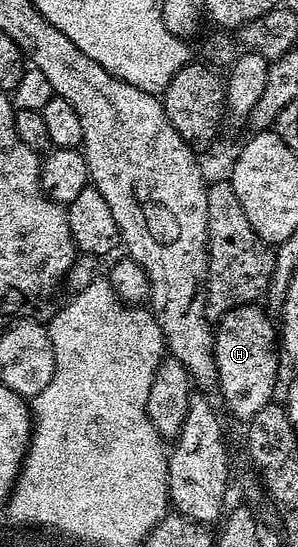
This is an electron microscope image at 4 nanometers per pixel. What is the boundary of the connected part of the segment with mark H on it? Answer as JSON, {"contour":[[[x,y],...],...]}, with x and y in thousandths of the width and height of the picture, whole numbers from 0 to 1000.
{"contour":[[[805,554],[732,581],[721,601],[721,662],[735,680],[732,709],[748,711],[762,748],[812,773],[839,771],[876,744],[913,739],[923,687],[936,682],[943,645],[930,636],[930,594],[856,554]]]}

